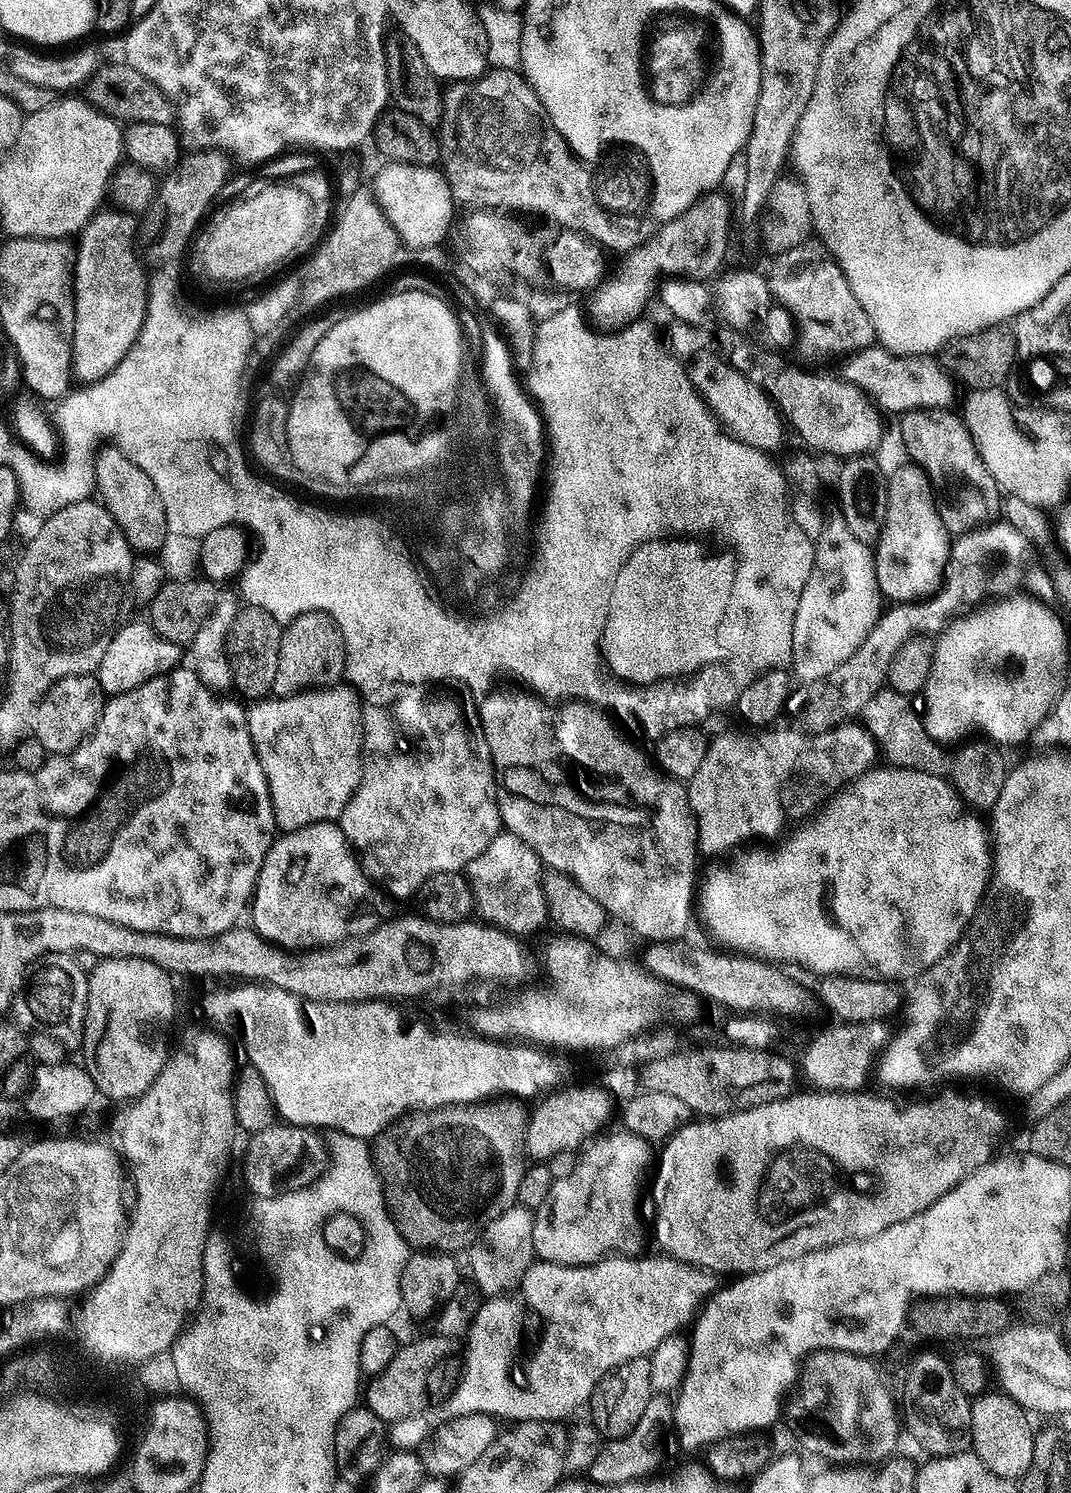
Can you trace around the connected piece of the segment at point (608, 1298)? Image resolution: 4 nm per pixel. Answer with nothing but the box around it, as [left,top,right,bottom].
[386,1254,718,1452]

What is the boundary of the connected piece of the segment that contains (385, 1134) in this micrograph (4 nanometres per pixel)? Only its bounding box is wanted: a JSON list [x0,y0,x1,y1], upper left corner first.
[370,1098,529,1254]

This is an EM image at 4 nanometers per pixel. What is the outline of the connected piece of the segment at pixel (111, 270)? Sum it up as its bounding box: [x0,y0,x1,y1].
[72,210,148,386]

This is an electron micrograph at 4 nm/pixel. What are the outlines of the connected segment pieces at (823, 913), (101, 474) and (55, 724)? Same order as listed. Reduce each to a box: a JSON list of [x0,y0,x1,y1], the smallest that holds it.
[[698,766,991,982],[94,446,169,554],[34,675,106,754]]

